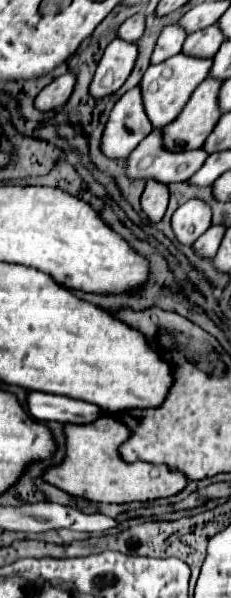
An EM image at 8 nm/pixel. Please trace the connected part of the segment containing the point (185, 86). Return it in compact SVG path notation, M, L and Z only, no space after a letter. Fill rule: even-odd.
M178 53L176 57L170 57L168 61L158 65L150 65L146 69L140 81L140 89L142 89L144 111L154 127L164 127L168 121L174 121L178 117L178 113L190 99L196 85L200 85L208 77L210 67L212 67L212 59L196 59Z

